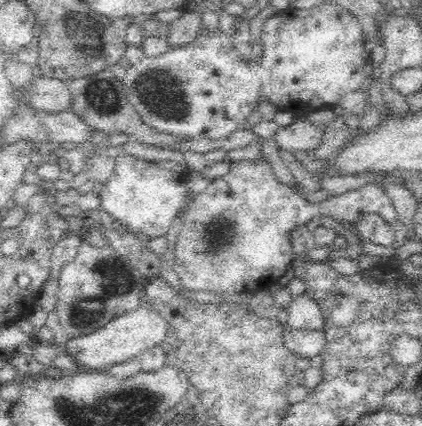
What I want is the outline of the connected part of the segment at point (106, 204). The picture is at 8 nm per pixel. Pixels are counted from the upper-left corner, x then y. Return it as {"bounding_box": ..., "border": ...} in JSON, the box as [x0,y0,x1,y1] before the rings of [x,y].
{"bounding_box":[98,152,188,239],"border":[[[123,152],[115,158],[116,168],[114,174],[110,176],[110,180],[105,185],[98,188],[101,207],[108,212],[118,224],[124,224],[130,232],[134,234],[142,234],[146,238],[154,239],[167,235],[172,225],[173,219],[183,208],[184,200],[187,199],[188,189],[185,187],[186,176],[178,178],[167,169],[160,168],[156,161],[147,161],[145,159],[134,157]]]}

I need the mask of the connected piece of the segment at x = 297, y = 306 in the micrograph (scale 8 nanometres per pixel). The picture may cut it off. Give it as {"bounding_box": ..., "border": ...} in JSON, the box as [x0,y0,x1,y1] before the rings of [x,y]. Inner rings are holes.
{"bounding_box":[281,294,324,330],"border":[[[303,294],[293,298],[281,313],[281,318],[292,329],[323,330],[324,319],[321,313],[320,306]]]}

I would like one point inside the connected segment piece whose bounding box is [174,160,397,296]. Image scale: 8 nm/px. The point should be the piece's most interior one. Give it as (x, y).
(235, 236)

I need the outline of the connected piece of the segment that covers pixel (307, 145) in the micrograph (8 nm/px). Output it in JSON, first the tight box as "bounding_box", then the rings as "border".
{"bounding_box":[272,116,324,152],"border":[[[306,116],[294,121],[286,127],[280,127],[272,136],[277,148],[288,152],[310,152],[320,148],[324,130],[316,128]]]}

